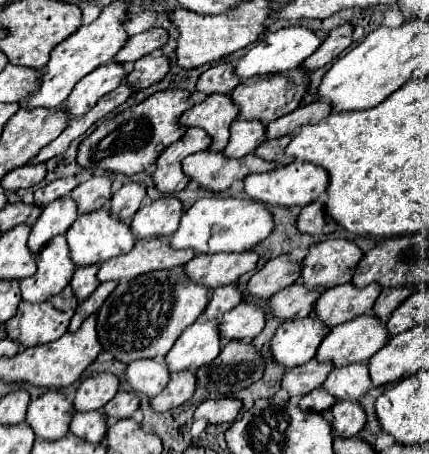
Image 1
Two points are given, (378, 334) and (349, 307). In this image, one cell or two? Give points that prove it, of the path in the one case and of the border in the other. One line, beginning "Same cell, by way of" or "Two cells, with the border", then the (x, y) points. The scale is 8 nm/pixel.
Two cells, with the border (331, 328), (334, 328), (336, 325), (340, 325), (340, 323), (350, 321), (350, 319), (355, 319), (356, 317), (362, 315), (362, 313), (371, 312)

